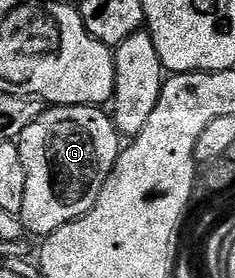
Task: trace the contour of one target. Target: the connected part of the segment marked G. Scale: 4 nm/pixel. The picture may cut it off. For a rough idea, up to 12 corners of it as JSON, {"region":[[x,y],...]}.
{"region":[[49,107],[22,130],[25,233],[94,207],[122,151],[111,115]]}

